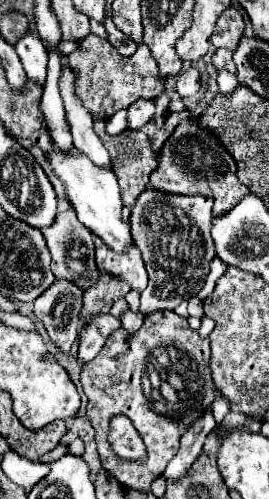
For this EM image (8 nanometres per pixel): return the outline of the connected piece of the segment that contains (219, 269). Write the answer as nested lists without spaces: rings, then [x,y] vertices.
[[[222,259],[212,261],[212,267],[210,267],[210,273],[208,273],[208,279],[206,279],[202,291],[198,293],[198,297],[200,297],[202,301],[204,301],[208,295],[212,295],[212,291],[214,291],[214,287],[216,287],[216,281],[220,279],[220,275],[224,275],[226,269],[228,269],[228,263],[224,263]]]

